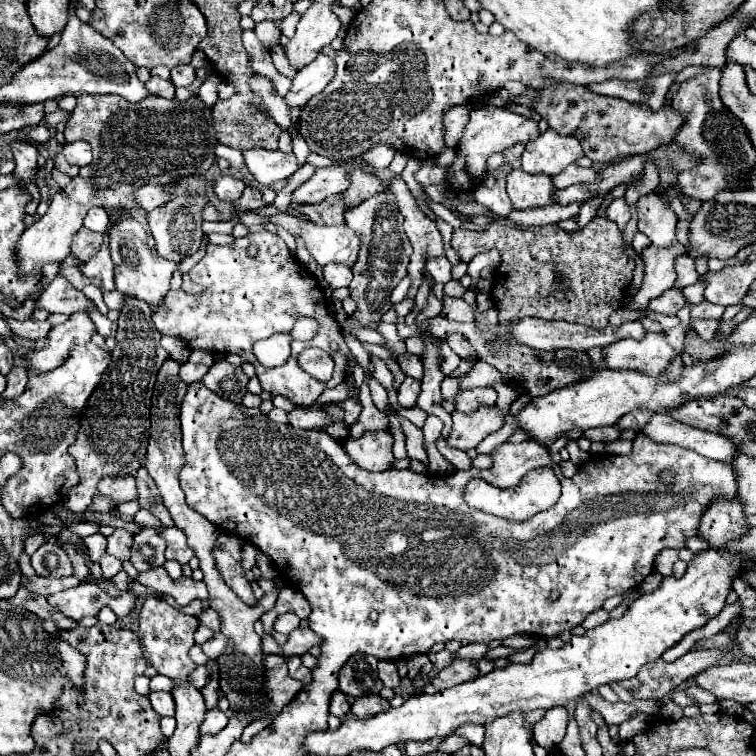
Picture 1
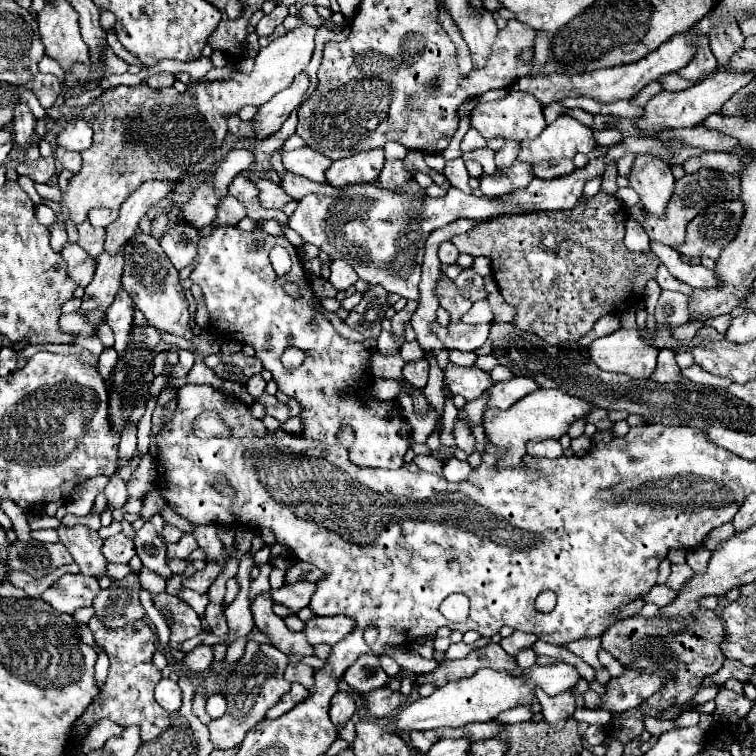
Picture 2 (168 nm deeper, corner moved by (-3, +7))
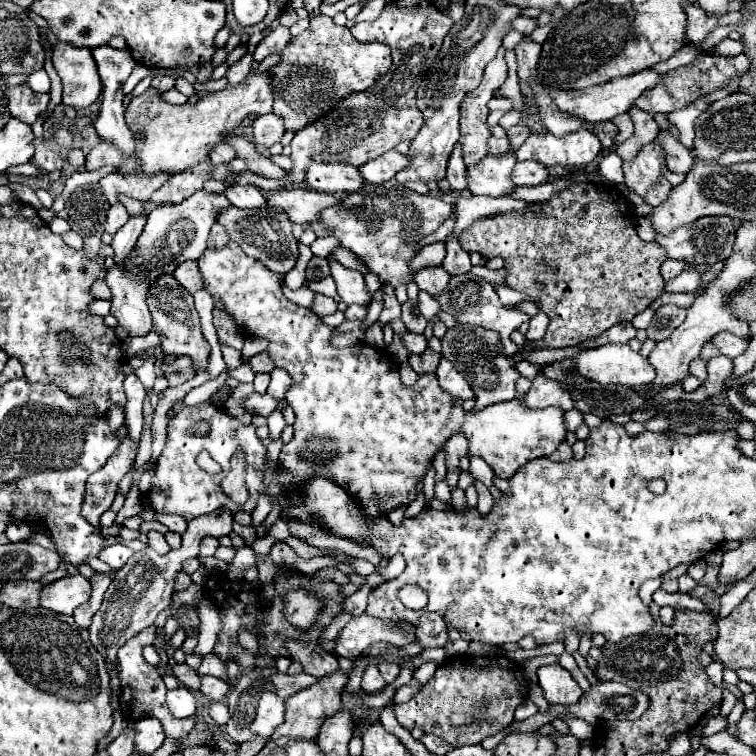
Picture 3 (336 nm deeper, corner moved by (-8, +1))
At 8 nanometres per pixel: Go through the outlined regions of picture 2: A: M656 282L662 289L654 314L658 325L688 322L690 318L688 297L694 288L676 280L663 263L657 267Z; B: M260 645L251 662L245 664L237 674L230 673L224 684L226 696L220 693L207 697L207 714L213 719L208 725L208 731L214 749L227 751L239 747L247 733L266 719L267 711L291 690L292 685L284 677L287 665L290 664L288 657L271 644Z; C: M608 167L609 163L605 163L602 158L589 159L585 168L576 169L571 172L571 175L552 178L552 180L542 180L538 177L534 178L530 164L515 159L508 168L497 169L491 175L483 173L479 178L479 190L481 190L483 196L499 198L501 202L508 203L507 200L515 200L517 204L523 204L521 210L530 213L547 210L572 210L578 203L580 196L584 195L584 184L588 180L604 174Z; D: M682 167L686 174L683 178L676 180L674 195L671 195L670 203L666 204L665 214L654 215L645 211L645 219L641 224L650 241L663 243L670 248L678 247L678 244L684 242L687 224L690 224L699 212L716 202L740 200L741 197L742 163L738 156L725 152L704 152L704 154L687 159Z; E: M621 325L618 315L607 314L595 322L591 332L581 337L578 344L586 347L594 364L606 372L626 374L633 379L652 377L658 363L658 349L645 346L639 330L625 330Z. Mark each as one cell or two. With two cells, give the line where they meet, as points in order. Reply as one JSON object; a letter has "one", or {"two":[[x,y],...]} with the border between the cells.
{"A":{"two":[[662,290],[681,291],[687,297]]},"B":{"two":[[225,696],[224,713],[220,717],[213,719]]},"C":{"two":[[534,178],[520,190],[513,190],[499,198]]},"D":{"two":[[686,173],[697,171],[701,167],[707,167],[739,175]]},"E":{"two":[[621,328],[603,334],[585,346]]}}

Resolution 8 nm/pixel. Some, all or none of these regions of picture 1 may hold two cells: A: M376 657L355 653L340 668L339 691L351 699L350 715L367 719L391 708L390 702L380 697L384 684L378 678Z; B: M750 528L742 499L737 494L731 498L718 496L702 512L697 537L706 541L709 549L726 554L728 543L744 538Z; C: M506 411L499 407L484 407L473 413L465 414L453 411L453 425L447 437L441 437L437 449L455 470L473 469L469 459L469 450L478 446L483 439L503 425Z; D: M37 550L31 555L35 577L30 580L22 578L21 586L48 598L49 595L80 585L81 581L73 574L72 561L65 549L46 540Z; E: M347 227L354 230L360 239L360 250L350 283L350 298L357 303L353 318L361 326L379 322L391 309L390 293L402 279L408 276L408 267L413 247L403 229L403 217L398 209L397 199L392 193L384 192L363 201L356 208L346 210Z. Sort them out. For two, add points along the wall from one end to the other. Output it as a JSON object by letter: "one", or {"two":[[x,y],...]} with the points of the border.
{"A":{"two":[[378,694],[364,694],[351,699]]},"B":"one","C":{"two":[[445,438],[444,441],[448,445],[467,453]]},"D":{"two":[[72,574],[58,577],[35,576]]},"E":"one"}

